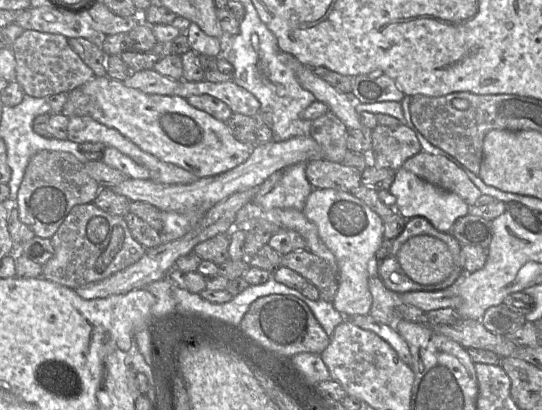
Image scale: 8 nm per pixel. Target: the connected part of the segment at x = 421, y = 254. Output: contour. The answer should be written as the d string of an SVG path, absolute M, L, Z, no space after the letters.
M429 235L409 238L400 247L396 258L405 274L422 285L440 283L453 271L453 258L448 246Z

